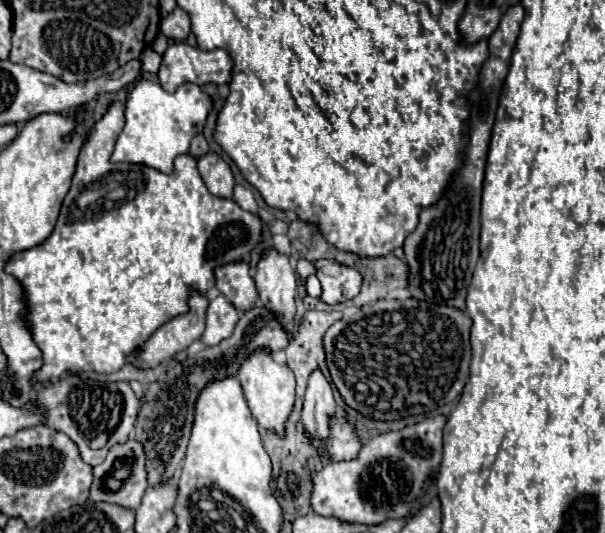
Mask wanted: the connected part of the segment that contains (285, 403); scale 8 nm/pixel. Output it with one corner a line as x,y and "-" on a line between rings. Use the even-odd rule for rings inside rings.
256,352
252,354
252,358
248,358
248,362
244,362
244,366
240,368
238,380
242,384
248,408
254,416
254,420
258,422
258,426
262,430
274,432
276,436
284,438
286,436
286,422
292,414
294,408
294,378
292,378
292,370
288,370
288,366
280,366
274,362
274,358
266,352

